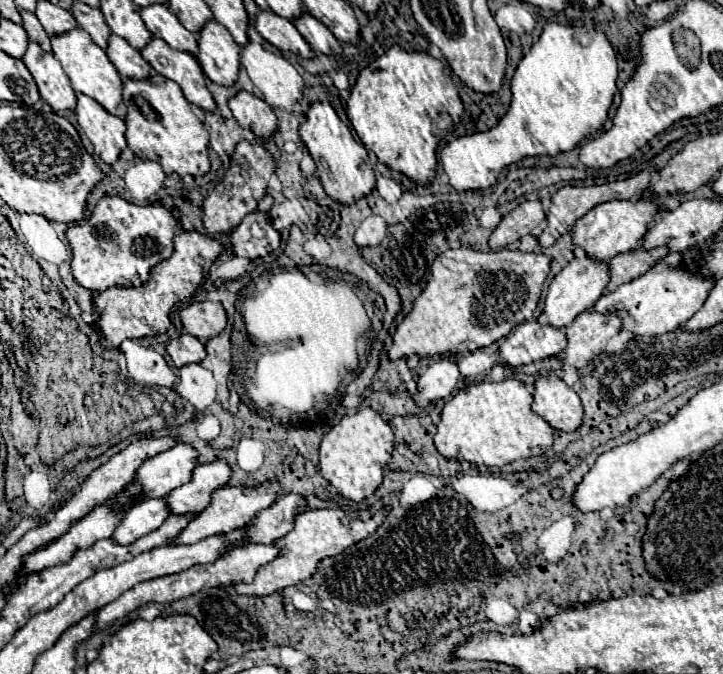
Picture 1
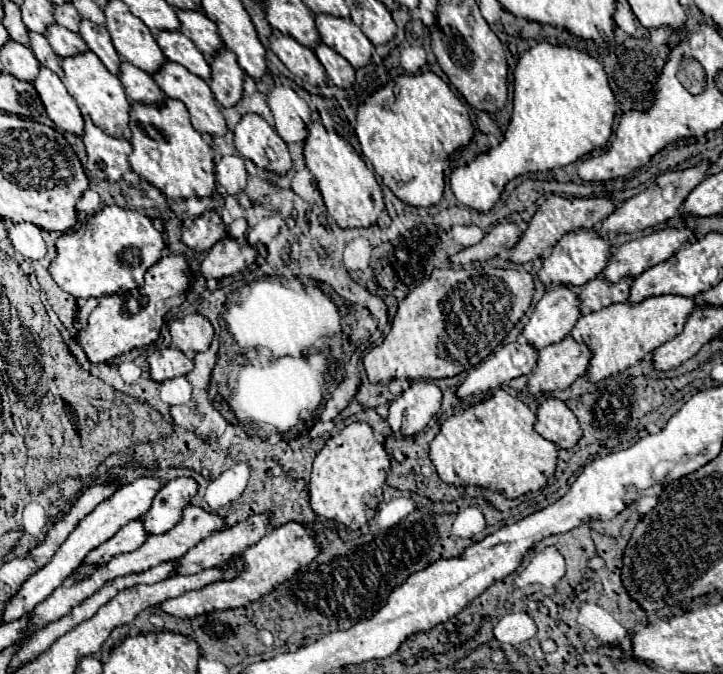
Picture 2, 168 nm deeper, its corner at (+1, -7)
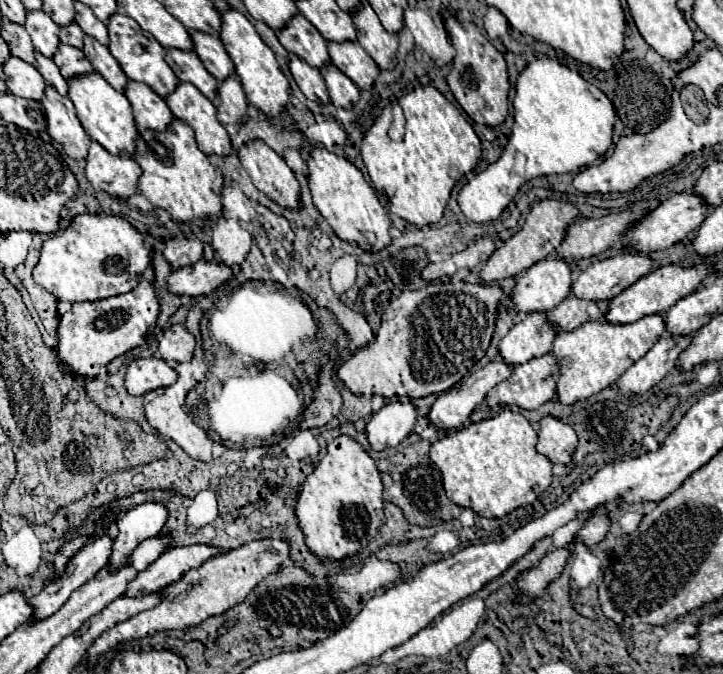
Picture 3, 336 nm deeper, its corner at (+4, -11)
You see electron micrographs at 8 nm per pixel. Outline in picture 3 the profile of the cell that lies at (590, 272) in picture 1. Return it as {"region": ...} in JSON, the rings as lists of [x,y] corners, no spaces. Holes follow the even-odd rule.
{"region":[[[529,312],[509,330],[499,344],[499,356],[509,364],[517,366],[531,358],[543,356],[553,348],[557,336],[557,324],[543,312]]]}

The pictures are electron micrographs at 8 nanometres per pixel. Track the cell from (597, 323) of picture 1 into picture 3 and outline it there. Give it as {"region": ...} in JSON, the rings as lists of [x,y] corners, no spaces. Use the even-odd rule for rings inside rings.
{"region":[[[553,352],[533,358],[527,364],[515,366],[509,380],[497,384],[489,392],[487,408],[497,404],[505,406],[519,406],[527,410],[535,410],[541,404],[549,402],[557,394],[557,380],[559,380],[559,360]]]}

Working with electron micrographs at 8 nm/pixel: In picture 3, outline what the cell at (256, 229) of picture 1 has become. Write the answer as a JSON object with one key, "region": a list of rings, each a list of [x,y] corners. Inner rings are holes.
{"region":[[[199,260],[187,268],[175,270],[167,282],[169,290],[175,294],[189,294],[189,296],[199,296],[199,294],[209,294],[213,292],[219,284],[227,282],[231,278],[233,270],[219,260]]]}

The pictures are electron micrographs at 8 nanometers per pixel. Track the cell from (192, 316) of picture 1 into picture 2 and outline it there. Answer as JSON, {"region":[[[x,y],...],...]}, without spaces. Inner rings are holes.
{"region":[[[190,314],[170,324],[172,346],[184,354],[206,352],[212,342],[212,324],[202,314]]]}

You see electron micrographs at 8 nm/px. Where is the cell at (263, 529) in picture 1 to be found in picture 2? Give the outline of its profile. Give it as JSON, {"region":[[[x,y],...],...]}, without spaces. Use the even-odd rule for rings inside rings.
{"region":[[[258,514],[250,516],[244,522],[238,522],[232,528],[210,534],[206,540],[200,540],[194,548],[190,548],[176,560],[178,568],[174,568],[174,574],[198,574],[206,568],[214,568],[226,562],[232,554],[244,552],[270,530],[268,520],[270,514]]]}

